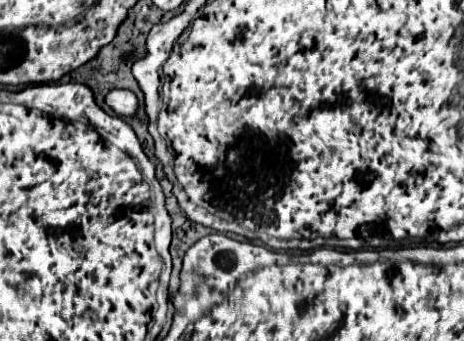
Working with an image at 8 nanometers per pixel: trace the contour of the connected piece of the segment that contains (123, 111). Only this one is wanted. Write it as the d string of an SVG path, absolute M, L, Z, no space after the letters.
M111 89L105 95L105 103L117 115L135 115L137 111L137 97L133 95L133 91L127 91L127 89Z

